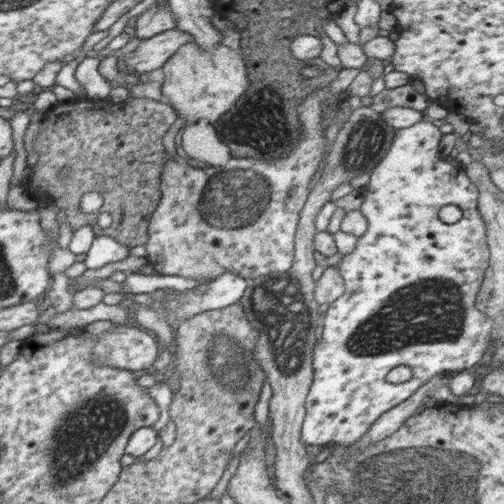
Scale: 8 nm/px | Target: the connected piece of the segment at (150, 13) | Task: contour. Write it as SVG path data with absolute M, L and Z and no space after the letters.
M155 3L139 15L136 24L136 37L148 39L166 30L175 29L176 17L169 9L169 5Z

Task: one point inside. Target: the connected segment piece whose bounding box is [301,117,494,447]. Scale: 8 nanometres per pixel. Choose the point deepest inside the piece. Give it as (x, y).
(411, 281)

